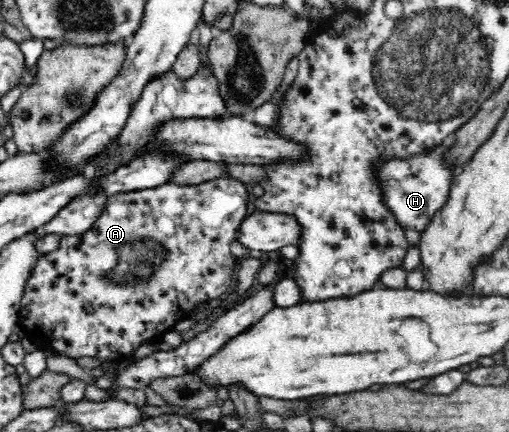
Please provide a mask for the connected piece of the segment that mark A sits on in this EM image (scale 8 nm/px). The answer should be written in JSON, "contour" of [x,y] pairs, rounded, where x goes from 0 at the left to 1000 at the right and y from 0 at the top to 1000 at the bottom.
{"contour":[[[450,410],[411,414],[407,421],[387,428],[371,426],[356,431],[348,424],[324,424],[305,435],[253,442],[210,456],[204,486],[194,498],[183,525],[169,537],[145,544],[120,544],[112,579],[83,588],[73,604],[65,634],[57,641],[51,676],[43,690],[43,718],[39,720],[37,752],[47,764],[51,780],[67,792],[75,808],[108,813],[132,829],[159,829],[179,824],[196,836],[216,833],[232,838],[257,822],[271,801],[285,794],[314,794],[320,775],[340,764],[344,752],[377,729],[379,715],[393,701],[417,690],[442,685],[450,664],[450,644],[458,634],[458,620],[468,616],[464,595],[454,588],[450,565],[470,542],[473,519],[485,500],[485,472],[489,454],[481,424]]]}

